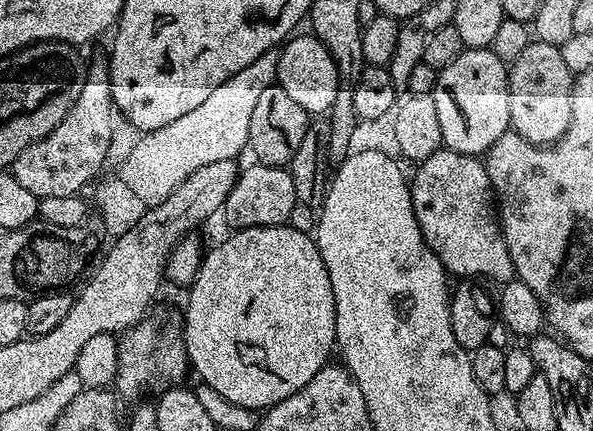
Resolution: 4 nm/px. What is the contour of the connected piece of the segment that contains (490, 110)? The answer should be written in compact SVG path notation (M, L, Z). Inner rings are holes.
M465 48L458 60L450 60L437 73L431 96L434 108L438 108L442 143L449 150L483 156L498 136L509 133L512 117L508 66L490 48Z

